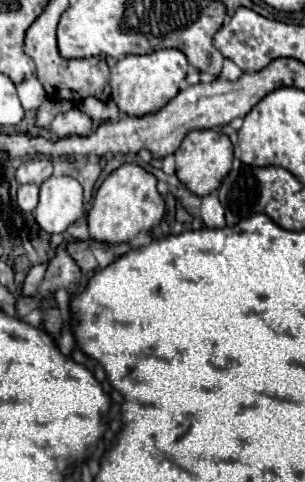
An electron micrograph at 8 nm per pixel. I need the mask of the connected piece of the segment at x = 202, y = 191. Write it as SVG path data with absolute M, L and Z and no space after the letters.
M192 130L182 140L180 148L174 152L176 158L176 176L182 184L188 186L190 192L198 196L206 196L218 190L218 184L232 168L232 142L226 134L218 130Z

